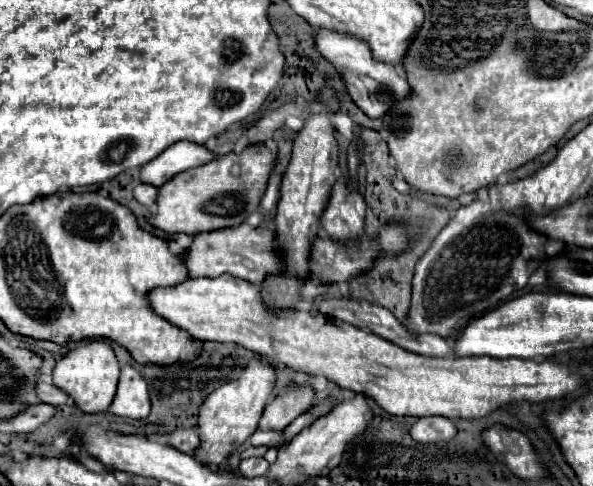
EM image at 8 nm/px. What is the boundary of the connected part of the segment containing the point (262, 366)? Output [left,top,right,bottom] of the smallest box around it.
[193,360,275,468]

